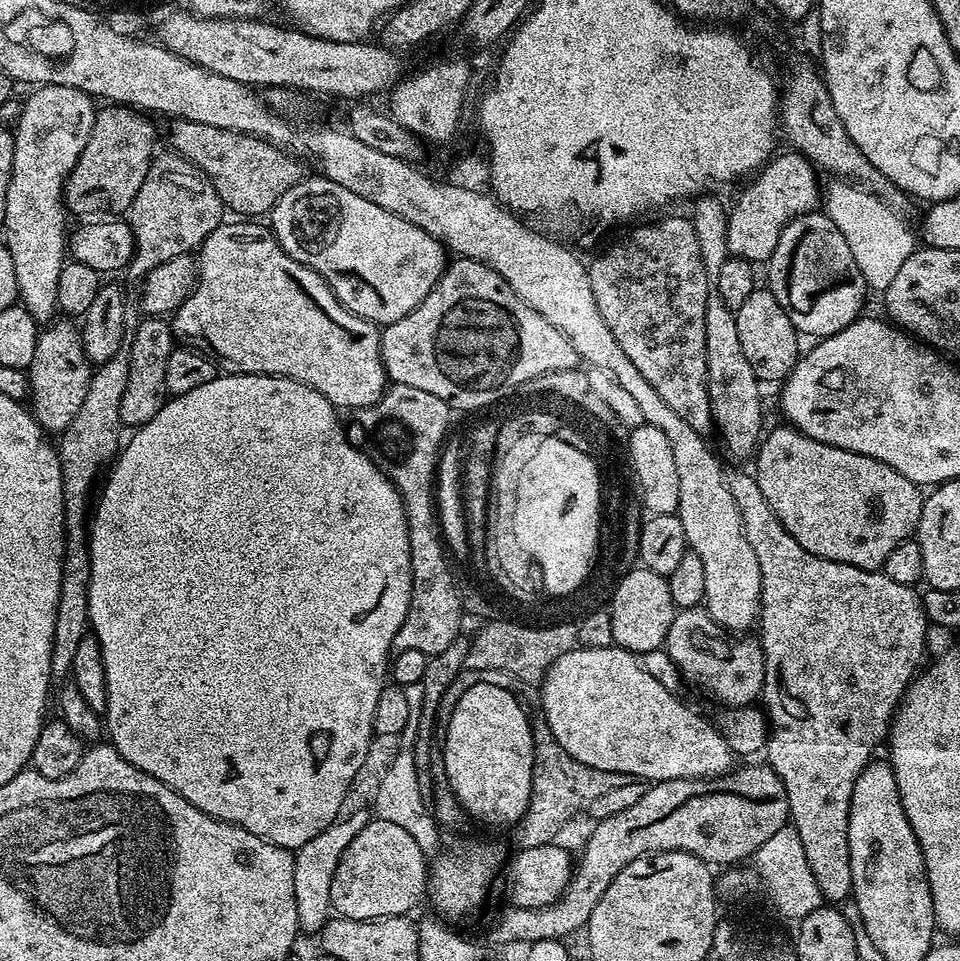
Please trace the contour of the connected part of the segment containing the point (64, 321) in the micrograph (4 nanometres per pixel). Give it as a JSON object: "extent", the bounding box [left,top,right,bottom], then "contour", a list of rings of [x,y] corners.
{"extent":[26,318,94,434],"contour":[[[68,318],[57,319],[51,326],[45,327],[37,335],[34,359],[26,371],[30,401],[32,400],[32,404],[30,403],[32,416],[45,432],[49,434],[64,432],[66,426],[74,422],[74,414],[78,414],[82,407],[86,390],[90,390],[90,378],[94,371],[92,361],[84,352],[79,327]]]}

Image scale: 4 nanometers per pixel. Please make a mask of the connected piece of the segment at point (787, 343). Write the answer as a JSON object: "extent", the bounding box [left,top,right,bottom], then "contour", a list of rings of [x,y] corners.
{"extent":[735,290,802,382],"contour":[[[767,290],[754,291],[740,308],[735,309],[735,313],[738,342],[742,342],[742,354],[746,354],[746,362],[750,362],[750,370],[754,370],[756,379],[761,382],[787,380],[802,352],[801,337],[790,322],[786,310],[782,310],[778,298],[774,298],[774,294]]]}

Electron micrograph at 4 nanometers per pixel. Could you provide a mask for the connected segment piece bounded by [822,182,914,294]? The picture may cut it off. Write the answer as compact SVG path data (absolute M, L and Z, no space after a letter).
M834 182L826 188L822 200L823 211L842 230L842 238L846 238L846 246L850 246L850 254L854 254L854 262L858 262L858 270L862 270L862 278L869 289L883 294L894 282L898 270L906 263L906 258L914 250L912 232L901 213L895 212L886 202L882 202L865 188L847 182Z

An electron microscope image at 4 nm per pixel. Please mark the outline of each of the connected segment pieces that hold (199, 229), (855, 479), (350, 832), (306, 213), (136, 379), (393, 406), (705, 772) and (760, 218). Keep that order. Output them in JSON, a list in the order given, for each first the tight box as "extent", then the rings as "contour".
[{"extent":[126,150,226,278],"contour":[[[173,150],[155,157],[142,178],[142,187],[134,194],[126,219],[132,225],[136,249],[128,263],[127,275],[143,278],[150,270],[178,258],[195,253],[200,244],[225,219],[226,209],[203,170]]]},{"extent":[754,427,924,569],"contour":[[[783,427],[774,429],[769,436],[767,433],[754,453],[758,490],[762,490],[766,502],[770,502],[770,510],[774,510],[778,522],[782,522],[784,529],[810,554],[859,568],[883,569],[890,550],[915,537],[924,505],[921,489],[910,482],[910,478],[898,474],[894,466],[886,466],[886,462],[878,458],[866,458],[866,454],[854,454],[818,442],[797,428]]]},{"extent":[294,811,370,934],"contour":[[[367,811],[356,814],[350,814],[344,819],[337,818],[322,834],[314,834],[310,842],[306,842],[301,848],[295,849],[294,855],[294,898],[298,906],[298,922],[300,923],[300,932],[314,932],[320,934],[330,919],[332,912],[332,903],[330,902],[330,882],[334,880],[334,870],[346,854],[346,846],[354,840],[354,834],[366,826],[370,816]]]},{"extent":[270,174,446,326],"contour":[[[319,174],[290,186],[273,205],[270,218],[272,234],[282,250],[302,262],[302,266],[313,268],[328,283],[342,306],[377,326],[398,322],[398,318],[416,309],[428,297],[446,267],[444,245],[426,234],[426,230],[406,222],[406,218],[398,218],[398,214],[390,214],[390,210],[382,210],[382,206],[374,206],[374,202],[366,202],[359,194],[350,194],[350,190],[338,186],[338,182]]]},{"extent":[121,316,173,430],"contour":[[[158,316],[141,319],[139,326],[134,329],[134,342],[127,345],[130,350],[130,375],[126,381],[126,391],[122,393],[121,425],[128,427],[129,424],[129,429],[135,430],[158,414],[168,396],[166,362],[170,359],[173,347],[172,325],[167,319]]]},{"extent":[346,384,461,658],"contour":[[[392,384],[385,387],[384,396],[378,398],[378,402],[355,409],[353,416],[356,417],[346,428],[348,441],[367,452],[379,468],[387,470],[388,479],[404,503],[410,544],[416,548],[416,540],[420,540],[420,552],[428,550],[428,546],[432,548],[432,544],[438,548],[438,556],[430,556],[430,560],[424,556],[420,568],[412,571],[410,606],[402,626],[398,626],[398,634],[394,634],[393,653],[422,650],[422,654],[436,658],[455,642],[460,632],[461,589],[456,586],[452,568],[448,565],[449,557],[438,515],[438,465],[442,455],[440,447],[448,432],[448,415],[449,406],[442,402],[442,398],[434,398],[434,394],[418,390],[418,386]]]},{"extent":[538,646,734,782],"contour":[[[575,646],[568,651],[564,651],[549,666],[544,679],[538,684],[538,690],[540,690],[540,704],[544,707],[542,718],[548,723],[550,734],[554,734],[558,746],[562,746],[562,750],[566,750],[566,754],[570,754],[570,758],[578,758],[578,762],[586,762],[586,766],[594,766],[594,770],[610,770],[618,774],[626,774],[628,777],[641,782],[659,782],[661,780],[719,778],[733,767],[734,753],[732,747],[726,742],[723,734],[720,733],[719,727],[713,721],[711,724],[706,717],[699,716],[690,705],[683,704],[675,696],[677,694],[675,691],[662,686],[662,682],[658,682],[658,678],[654,678],[654,674],[647,672],[633,653],[619,646],[611,648],[581,648]]]},{"extent":[728,150,822,262],"contour":[[[787,150],[779,156],[773,155],[764,167],[755,173],[756,181],[736,200],[736,205],[728,212],[728,250],[735,259],[767,262],[774,254],[774,246],[778,246],[780,231],[795,216],[804,216],[808,212],[817,211],[822,200],[822,188],[816,185],[817,169],[812,161],[804,157],[803,152]]]}]

